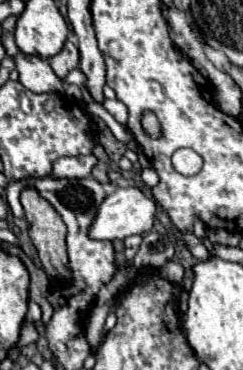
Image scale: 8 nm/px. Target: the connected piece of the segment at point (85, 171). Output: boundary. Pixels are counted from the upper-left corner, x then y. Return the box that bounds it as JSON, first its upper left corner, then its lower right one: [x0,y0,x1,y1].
[53,154,97,178]

